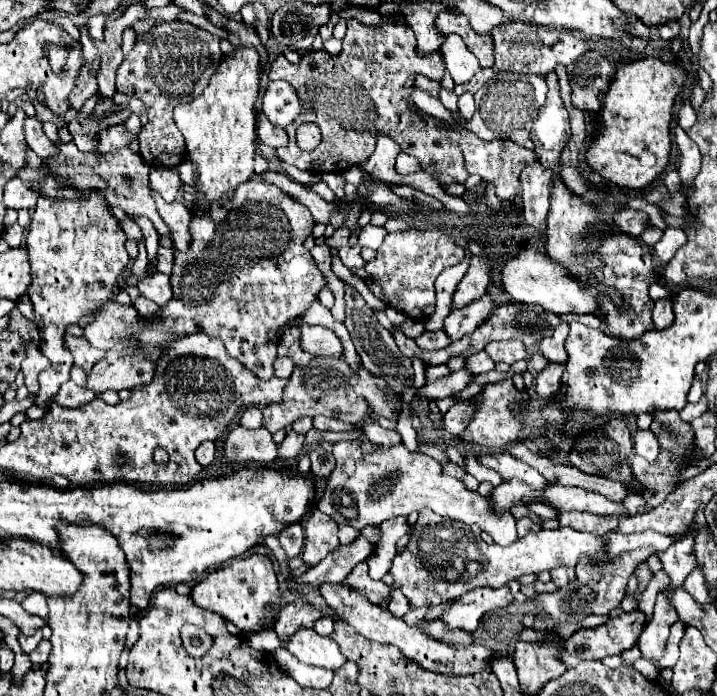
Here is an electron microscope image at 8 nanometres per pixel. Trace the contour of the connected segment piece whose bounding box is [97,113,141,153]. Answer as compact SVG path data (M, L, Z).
M133 113L129 115L127 121L119 123L119 125L113 125L113 127L107 127L99 133L99 145L97 145L97 151L99 153L111 153L115 149L121 149L121 147L127 147L129 141L139 133L141 129L141 121L139 117Z

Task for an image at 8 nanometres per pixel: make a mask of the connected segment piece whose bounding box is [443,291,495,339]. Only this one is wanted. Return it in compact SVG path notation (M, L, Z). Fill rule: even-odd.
M487 291L481 299L473 301L471 305L451 311L443 323L443 329L451 339L461 339L463 335L471 333L477 325L481 325L493 309L495 309L495 297Z

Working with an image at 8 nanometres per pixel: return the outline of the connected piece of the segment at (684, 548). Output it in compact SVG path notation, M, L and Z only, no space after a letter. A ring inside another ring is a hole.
M691 531L685 533L667 553L659 553L659 559L663 563L665 573L671 577L671 587L683 585L687 575L697 567L695 565L695 553L693 553L693 537Z

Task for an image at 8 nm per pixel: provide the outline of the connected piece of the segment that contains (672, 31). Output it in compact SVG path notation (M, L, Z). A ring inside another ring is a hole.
M669 21L669 23L665 23L665 25L661 25L659 27L659 35L661 35L661 39L665 39L665 41L671 41L673 37L677 37L679 35L679 23L677 21Z

